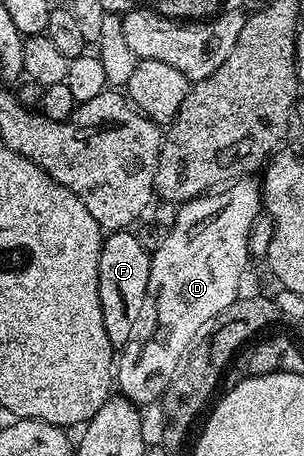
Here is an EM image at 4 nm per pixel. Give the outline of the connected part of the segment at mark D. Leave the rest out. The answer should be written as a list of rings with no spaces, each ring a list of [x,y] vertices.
[[[239,179],[222,191],[182,202],[176,211],[176,221],[162,234],[158,247],[151,253],[147,291],[153,295],[159,326],[143,346],[136,343],[122,346],[113,373],[118,392],[134,405],[146,407],[162,398],[197,331],[240,296],[239,284],[251,257],[251,228],[261,214],[261,185],[258,180],[251,180],[255,179]]]

